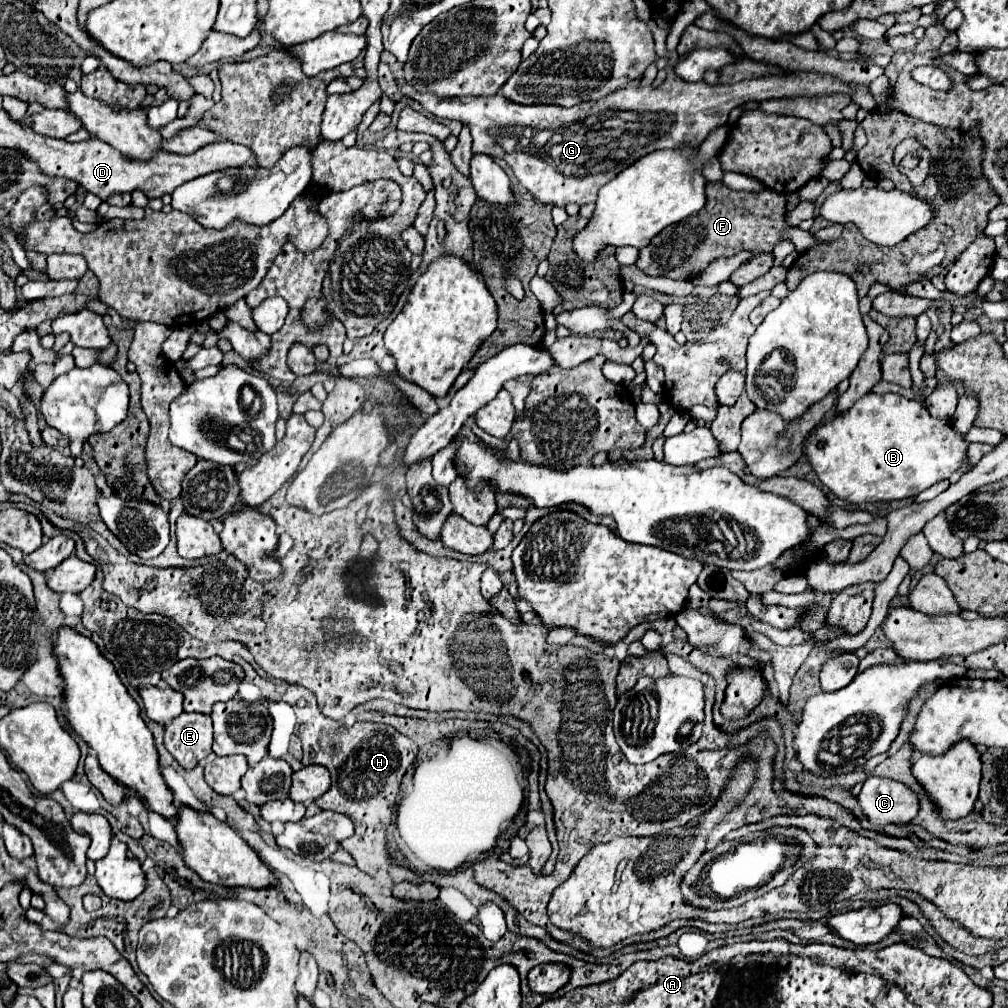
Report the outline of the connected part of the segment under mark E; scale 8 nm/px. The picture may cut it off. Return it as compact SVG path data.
M182 712L166 726L164 746L182 768L192 770L202 758L206 758L212 752L210 716Z

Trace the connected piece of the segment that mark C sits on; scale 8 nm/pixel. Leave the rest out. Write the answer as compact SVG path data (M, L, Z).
M870 776L860 794L858 804L862 814L876 826L906 824L918 812L918 798L900 782Z

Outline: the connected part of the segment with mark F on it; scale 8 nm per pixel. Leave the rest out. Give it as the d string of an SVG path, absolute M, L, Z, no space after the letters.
M708 182L706 198L706 206L698 214L674 226L668 226L646 248L640 250L636 266L644 274L666 276L672 280L690 280L692 276L702 272L712 260L734 256L742 250L750 250L752 254L772 252L778 240L790 240L798 252L806 252L818 244L810 232L784 224L786 196L774 190L766 188L758 194L752 194L730 190L720 182Z

